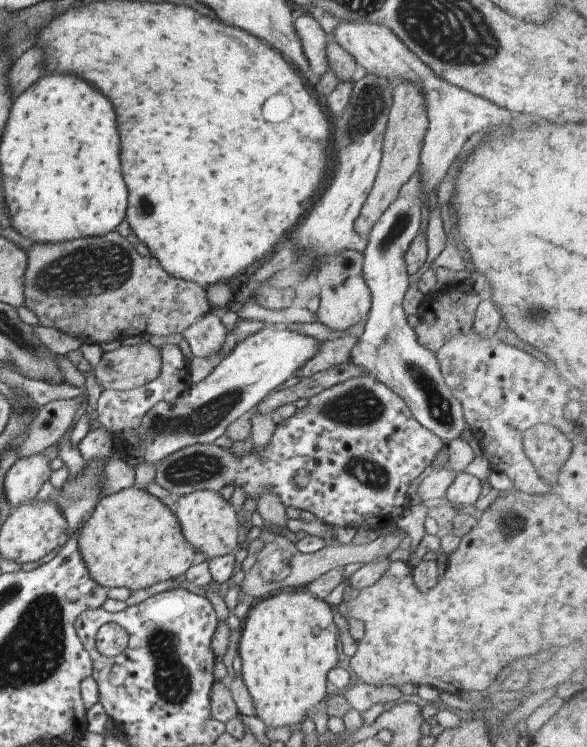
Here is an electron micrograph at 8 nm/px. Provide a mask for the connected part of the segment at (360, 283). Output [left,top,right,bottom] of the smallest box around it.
[313,250,372,330]

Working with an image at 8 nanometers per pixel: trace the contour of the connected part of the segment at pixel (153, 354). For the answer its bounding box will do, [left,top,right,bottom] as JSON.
[94,343,160,390]

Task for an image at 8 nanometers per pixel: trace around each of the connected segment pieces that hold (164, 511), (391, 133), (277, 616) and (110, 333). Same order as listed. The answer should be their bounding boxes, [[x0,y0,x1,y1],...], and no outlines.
[[80,487,196,591],[354,82,428,236],[238,588,339,730],[24,231,214,344]]

